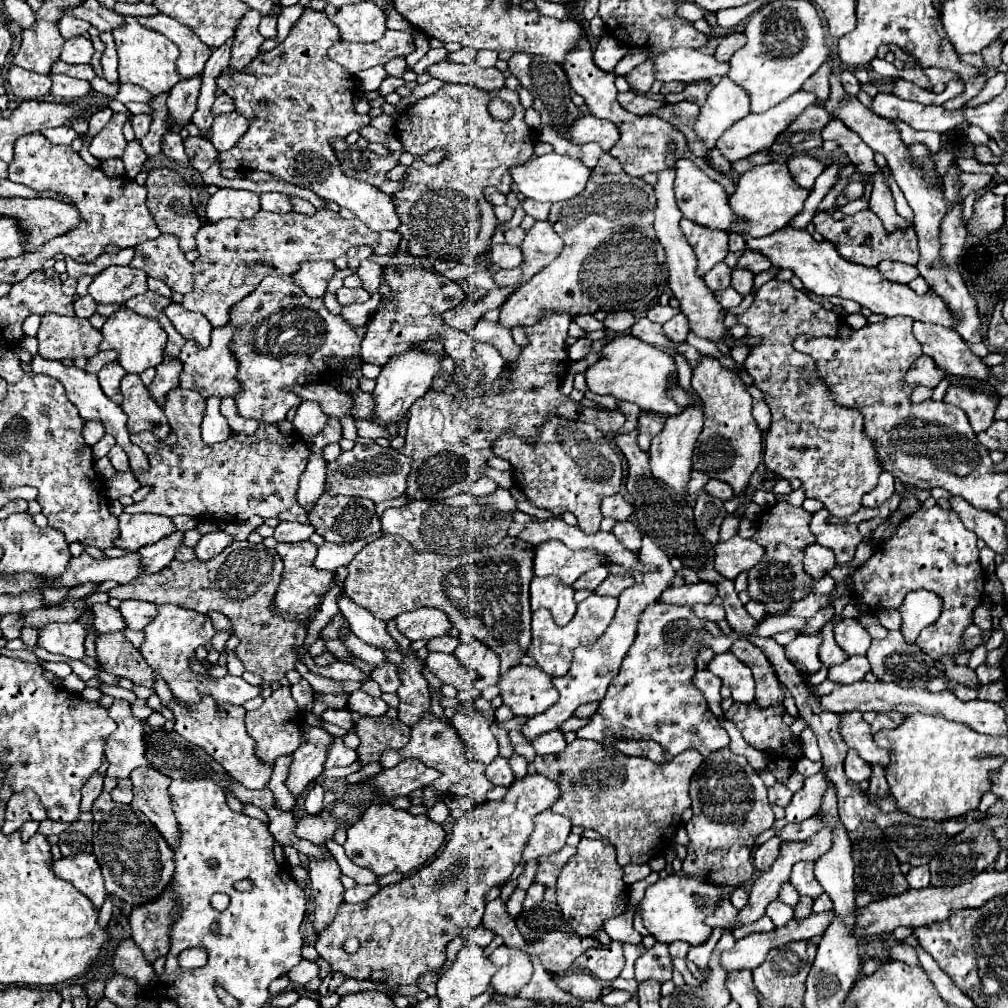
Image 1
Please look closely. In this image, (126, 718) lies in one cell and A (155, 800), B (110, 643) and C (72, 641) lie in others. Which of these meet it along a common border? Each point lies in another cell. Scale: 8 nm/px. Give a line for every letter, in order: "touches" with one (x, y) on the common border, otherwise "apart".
A: touches (137, 767)
B: apart
C: apart

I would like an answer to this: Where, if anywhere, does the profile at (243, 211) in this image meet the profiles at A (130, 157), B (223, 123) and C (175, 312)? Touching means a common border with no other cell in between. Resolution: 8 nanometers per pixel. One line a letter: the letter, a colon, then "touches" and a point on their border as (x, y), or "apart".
A: apart
B: apart
C: apart

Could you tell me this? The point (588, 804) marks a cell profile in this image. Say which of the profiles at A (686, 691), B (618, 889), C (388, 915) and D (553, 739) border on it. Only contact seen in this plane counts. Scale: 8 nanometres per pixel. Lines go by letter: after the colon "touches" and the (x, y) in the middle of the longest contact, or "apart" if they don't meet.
A: touches (685, 750)
B: touches (616, 854)
C: touches (555, 783)
D: touches (553, 753)

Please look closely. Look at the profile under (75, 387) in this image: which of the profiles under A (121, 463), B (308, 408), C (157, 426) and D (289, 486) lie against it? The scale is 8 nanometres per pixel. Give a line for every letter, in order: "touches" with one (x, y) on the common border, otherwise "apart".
A: touches (126, 454)
B: apart
C: touches (126, 420)
D: touches (144, 454)

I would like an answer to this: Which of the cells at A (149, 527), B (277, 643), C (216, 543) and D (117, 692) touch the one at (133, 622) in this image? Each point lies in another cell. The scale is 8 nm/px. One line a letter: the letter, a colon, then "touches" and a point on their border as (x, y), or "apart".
A: apart
B: touches (140, 600)
C: apart
D: apart

